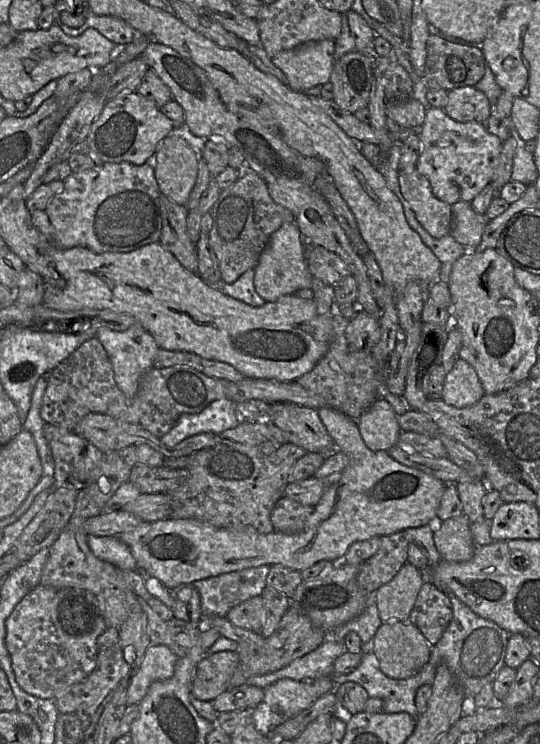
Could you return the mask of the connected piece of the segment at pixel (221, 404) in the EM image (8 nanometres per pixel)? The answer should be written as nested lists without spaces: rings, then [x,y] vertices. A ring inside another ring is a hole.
[[[219,399],[210,403],[203,411],[196,414],[183,414],[173,428],[161,437],[160,443],[165,448],[172,448],[186,438],[202,434],[220,434],[239,425],[235,414],[234,402]]]

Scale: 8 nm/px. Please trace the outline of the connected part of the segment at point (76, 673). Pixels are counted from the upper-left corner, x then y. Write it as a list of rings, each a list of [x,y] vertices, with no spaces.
[[[34,587],[15,606],[6,620],[5,645],[20,687],[41,699],[55,699],[60,691],[82,682],[93,671],[97,659],[97,638],[108,628],[95,595],[80,588]]]

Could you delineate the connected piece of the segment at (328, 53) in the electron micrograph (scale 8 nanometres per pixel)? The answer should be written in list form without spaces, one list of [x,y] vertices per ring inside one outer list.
[[[324,39],[301,44],[292,49],[283,50],[272,58],[272,63],[278,67],[286,78],[289,88],[303,92],[315,86],[322,86],[330,81],[335,64],[335,41]]]

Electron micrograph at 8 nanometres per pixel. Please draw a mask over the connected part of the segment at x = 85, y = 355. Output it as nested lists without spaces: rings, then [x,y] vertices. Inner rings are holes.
[[[92,338],[48,374],[48,385],[42,400],[40,416],[45,423],[74,432],[82,418],[90,413],[105,414],[110,404],[121,395],[105,348],[97,338]]]

